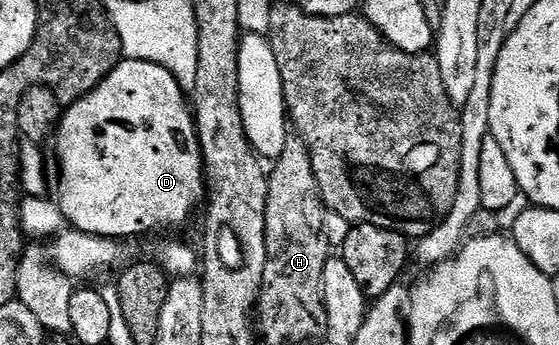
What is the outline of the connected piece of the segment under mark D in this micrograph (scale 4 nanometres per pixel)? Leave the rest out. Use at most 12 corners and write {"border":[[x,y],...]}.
{"border":[[121,60],[54,135],[65,223],[129,240],[206,198],[186,92]]}

